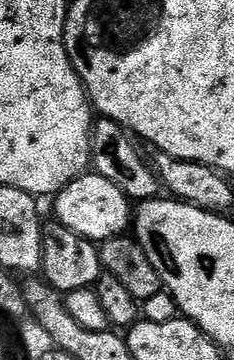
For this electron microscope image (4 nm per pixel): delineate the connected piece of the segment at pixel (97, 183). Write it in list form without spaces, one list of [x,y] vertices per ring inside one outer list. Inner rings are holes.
[[[94,173],[78,175],[65,189],[53,196],[55,203],[54,222],[65,225],[65,229],[73,229],[83,239],[89,239],[98,245],[106,239],[118,239],[128,234],[133,223],[133,203],[113,181],[105,181],[105,177]]]

